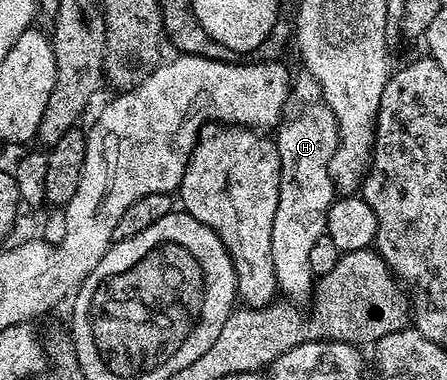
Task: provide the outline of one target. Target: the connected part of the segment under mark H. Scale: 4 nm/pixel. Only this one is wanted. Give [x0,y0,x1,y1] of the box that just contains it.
[273,71,339,303]

